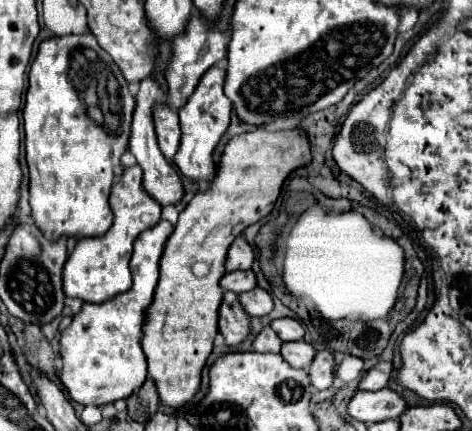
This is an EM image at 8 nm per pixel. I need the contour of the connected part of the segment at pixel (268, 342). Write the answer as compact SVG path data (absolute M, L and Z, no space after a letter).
M267 326L253 340L253 350L255 352L275 352L275 354L279 354L281 352L281 344L283 344L281 338Z

